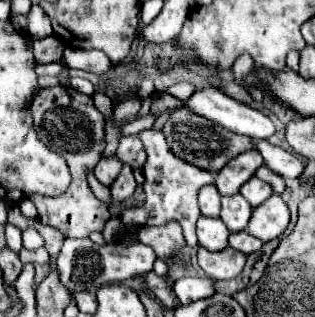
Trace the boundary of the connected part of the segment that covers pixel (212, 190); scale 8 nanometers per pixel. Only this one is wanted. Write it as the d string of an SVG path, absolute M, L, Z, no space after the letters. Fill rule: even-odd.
M215 185L201 187L199 189L199 207L201 207L201 213L205 217L219 217L219 209L221 209L219 199L221 199L221 195L217 193Z

